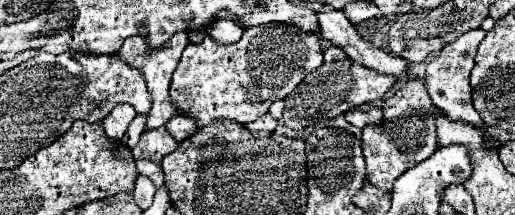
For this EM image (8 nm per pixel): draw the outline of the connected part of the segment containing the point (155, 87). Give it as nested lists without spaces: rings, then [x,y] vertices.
[[[181,31],[173,35],[166,43],[153,49],[147,45],[147,41],[143,37],[129,37],[121,49],[119,49],[119,57],[129,63],[131,67],[137,67],[143,75],[145,75],[145,81],[147,81],[147,87],[149,87],[149,93],[153,97],[153,107],[151,111],[147,113],[147,129],[157,129],[157,127],[163,127],[171,117],[177,115],[177,109],[173,109],[173,101],[169,101],[169,85],[171,85],[171,75],[181,59],[183,49],[189,43],[188,34],[186,31]]]

